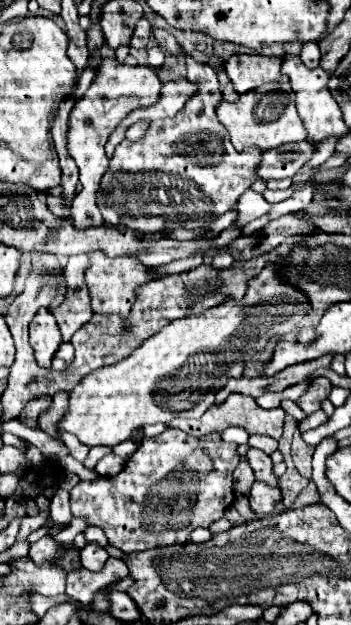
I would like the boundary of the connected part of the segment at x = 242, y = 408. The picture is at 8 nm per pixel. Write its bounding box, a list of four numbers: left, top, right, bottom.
[167,393,284,439]

